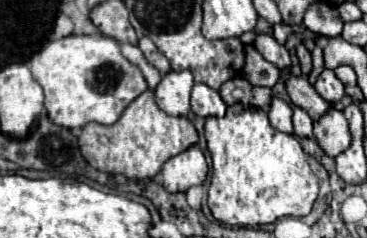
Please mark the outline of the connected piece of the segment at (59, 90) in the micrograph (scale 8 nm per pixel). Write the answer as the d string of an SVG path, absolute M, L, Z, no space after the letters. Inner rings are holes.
M102 33L68 35L50 41L30 59L30 71L44 89L48 117L68 129L78 129L92 121L102 125L116 123L124 109L148 89L142 71L120 53L118 41Z

